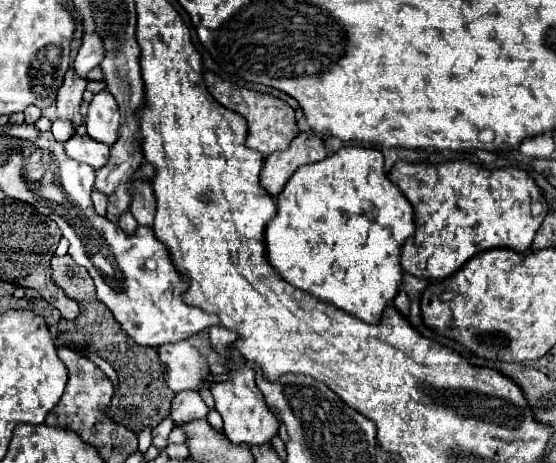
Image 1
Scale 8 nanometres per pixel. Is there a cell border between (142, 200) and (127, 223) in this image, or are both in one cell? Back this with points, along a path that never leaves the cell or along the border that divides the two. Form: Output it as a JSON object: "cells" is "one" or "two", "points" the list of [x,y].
{"cells":"two","points":[[130,212],[133,214],[133,217],[135,217],[137,223],[139,223],[140,226]]}

